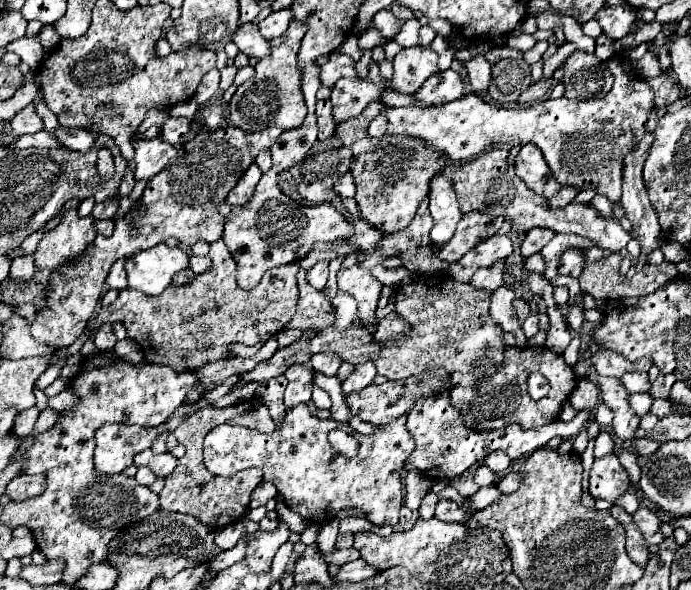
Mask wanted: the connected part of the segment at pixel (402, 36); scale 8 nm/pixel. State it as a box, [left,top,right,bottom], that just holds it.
[395,20,419,46]

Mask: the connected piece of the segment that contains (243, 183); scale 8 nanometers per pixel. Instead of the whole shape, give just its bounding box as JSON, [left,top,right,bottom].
[227,162,261,206]

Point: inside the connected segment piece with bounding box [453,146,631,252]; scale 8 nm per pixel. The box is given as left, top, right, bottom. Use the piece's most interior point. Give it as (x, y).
(488, 184)

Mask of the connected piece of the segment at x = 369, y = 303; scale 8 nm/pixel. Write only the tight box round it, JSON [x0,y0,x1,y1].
[337,254,383,324]

